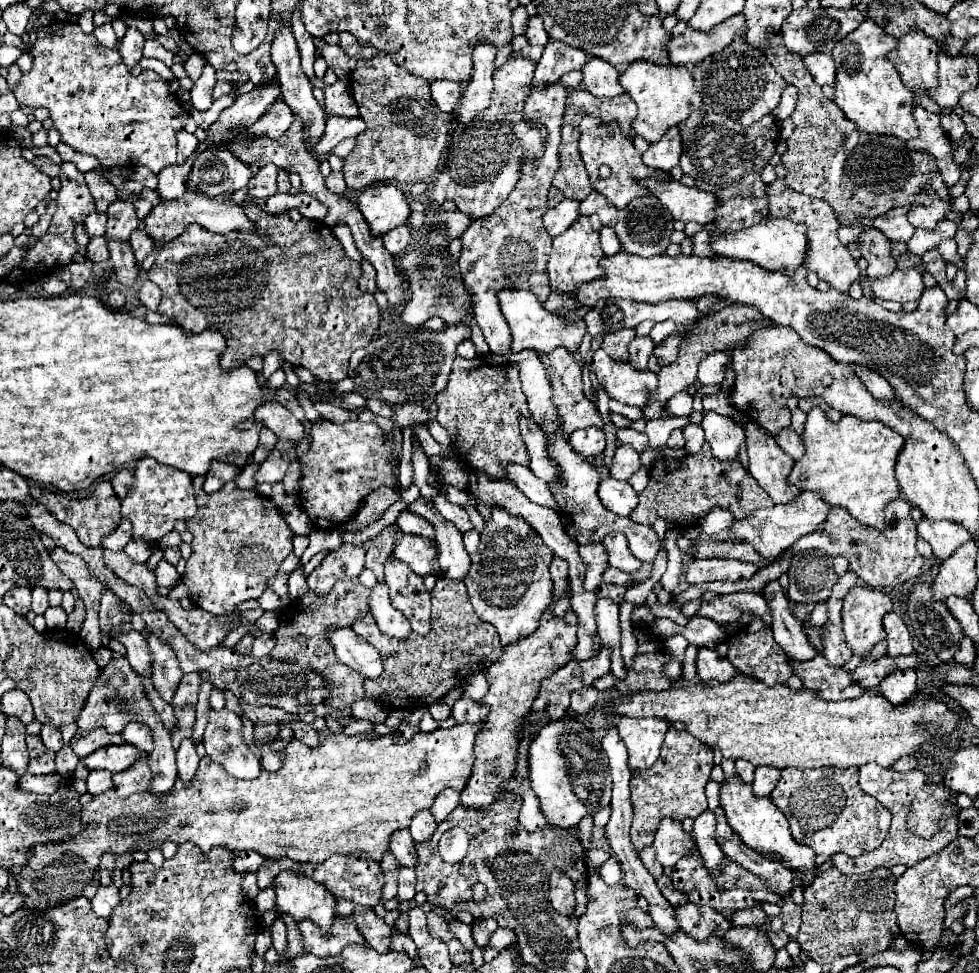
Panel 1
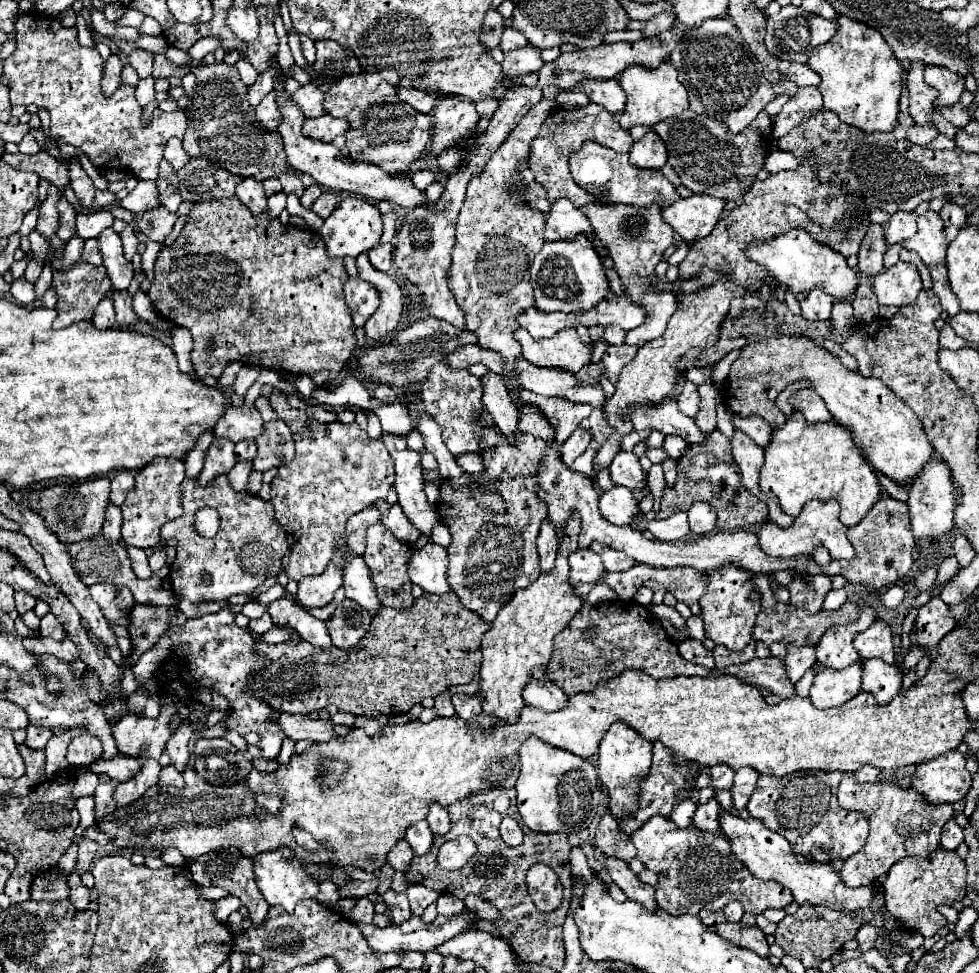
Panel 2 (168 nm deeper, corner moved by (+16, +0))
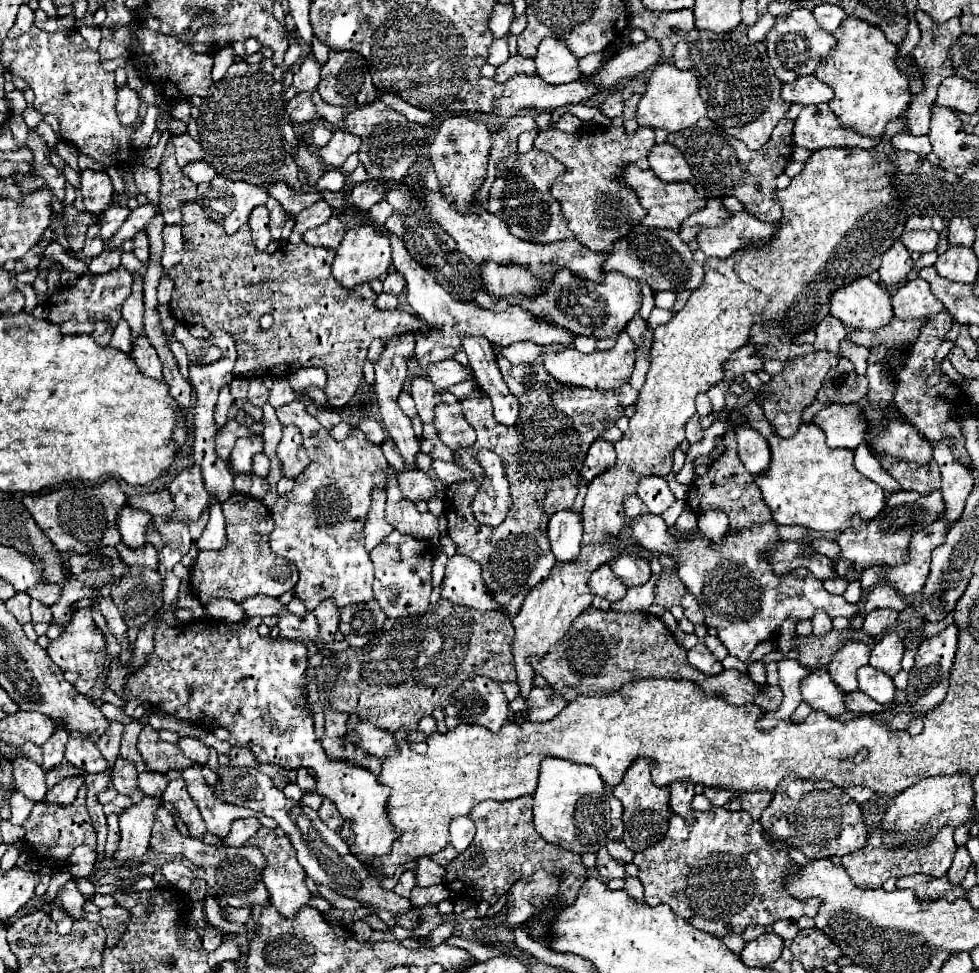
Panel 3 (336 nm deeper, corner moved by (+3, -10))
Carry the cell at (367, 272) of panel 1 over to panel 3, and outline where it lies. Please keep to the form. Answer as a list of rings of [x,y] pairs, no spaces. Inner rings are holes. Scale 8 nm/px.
[[[381,292],[381,294],[377,294],[375,304],[377,304],[377,308],[381,308],[381,310],[395,310],[395,308],[397,308],[397,296],[387,294],[387,292]]]

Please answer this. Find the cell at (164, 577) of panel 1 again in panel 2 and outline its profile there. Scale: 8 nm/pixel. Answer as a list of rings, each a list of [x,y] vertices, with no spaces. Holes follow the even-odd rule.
[[[126,546],[128,550],[128,558],[130,558],[130,564],[132,564],[132,570],[138,578],[150,578],[152,576],[152,570],[148,566],[148,556],[142,552],[142,550],[136,550],[132,546]]]

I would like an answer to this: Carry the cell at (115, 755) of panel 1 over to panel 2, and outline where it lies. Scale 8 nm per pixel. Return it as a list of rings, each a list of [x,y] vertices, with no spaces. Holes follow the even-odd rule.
[[[116,756],[112,760],[104,760],[100,758],[98,762],[88,766],[92,772],[98,774],[106,774],[108,778],[116,780],[116,782],[126,782],[130,778],[134,778],[140,772],[140,762],[136,758],[128,758],[128,756]]]

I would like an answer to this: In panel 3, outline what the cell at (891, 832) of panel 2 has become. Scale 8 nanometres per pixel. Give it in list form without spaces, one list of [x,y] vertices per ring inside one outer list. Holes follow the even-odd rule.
[[[881,826],[871,828],[869,838],[867,838],[867,846],[843,856],[843,868],[847,870],[849,878],[859,886],[859,888],[881,888],[885,884],[885,880],[889,878],[899,878],[899,876],[907,876],[907,874],[915,874],[915,872],[923,872],[929,876],[943,876],[949,870],[949,864],[953,860],[953,854],[957,850],[957,844],[953,840],[953,830],[955,828],[939,828],[937,836],[931,840],[931,844],[925,846],[889,846],[889,840],[893,838],[893,832],[889,832],[889,836],[881,836]]]

